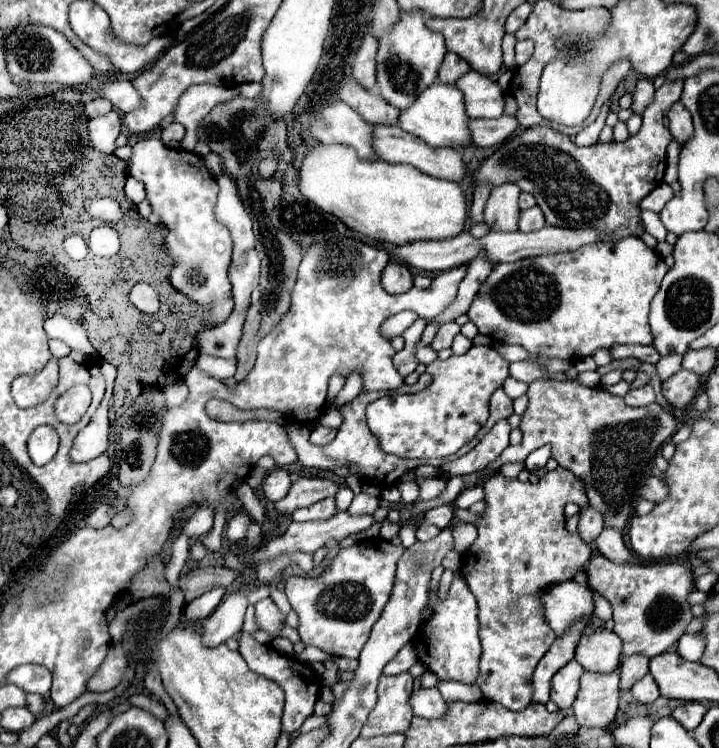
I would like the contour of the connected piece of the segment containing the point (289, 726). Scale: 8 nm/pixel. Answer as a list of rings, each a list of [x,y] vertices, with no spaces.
[[[242,632],[242,638],[240,638],[240,654],[242,658],[246,660],[248,668],[264,678],[270,678],[274,680],[278,686],[282,686],[282,690],[286,692],[286,706],[284,706],[284,716],[282,716],[282,730],[284,732],[296,732],[300,730],[302,722],[314,714],[314,704],[318,700],[318,694],[320,694],[320,688],[322,688],[322,680],[318,674],[314,674],[310,670],[308,664],[292,658],[292,656],[284,656],[280,654],[276,648],[268,648],[268,644],[260,644],[256,642],[250,634]]]

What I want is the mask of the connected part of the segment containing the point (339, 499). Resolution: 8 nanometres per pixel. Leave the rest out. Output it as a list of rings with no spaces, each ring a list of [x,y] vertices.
[[[348,486],[340,488],[338,494],[336,494],[336,506],[338,506],[338,510],[348,510],[352,498],[354,498],[354,494],[352,494],[352,490]]]

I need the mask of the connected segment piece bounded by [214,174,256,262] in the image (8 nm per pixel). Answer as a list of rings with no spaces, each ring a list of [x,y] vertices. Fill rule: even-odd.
[[[222,174],[216,178],[218,186],[220,186],[220,194],[218,194],[218,202],[214,208],[216,220],[220,220],[232,234],[234,238],[234,254],[232,260],[240,262],[242,254],[254,246],[256,238],[252,232],[252,220],[244,210],[244,204],[240,202],[236,184],[232,182],[232,178],[228,174]]]

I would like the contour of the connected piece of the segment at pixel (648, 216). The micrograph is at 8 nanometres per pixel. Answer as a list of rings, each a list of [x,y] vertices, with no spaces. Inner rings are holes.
[[[642,210],[642,224],[646,228],[646,232],[650,232],[654,238],[658,238],[658,242],[664,242],[666,240],[666,228],[660,220],[660,216],[656,212],[648,212],[648,210]]]

